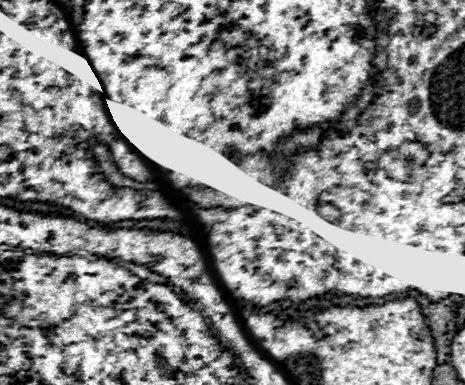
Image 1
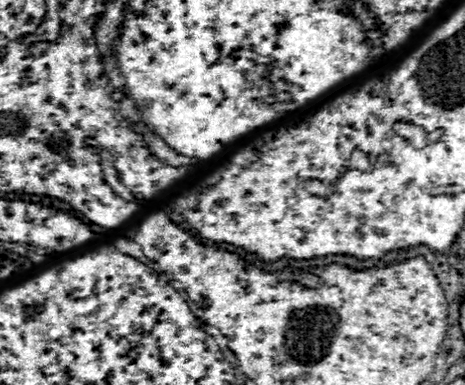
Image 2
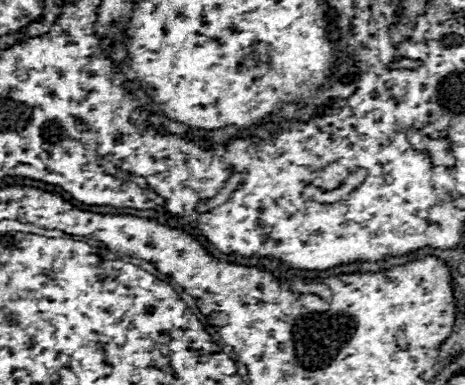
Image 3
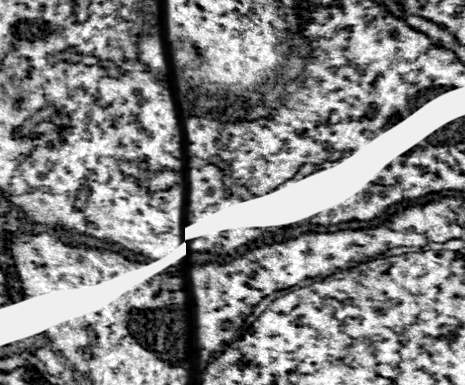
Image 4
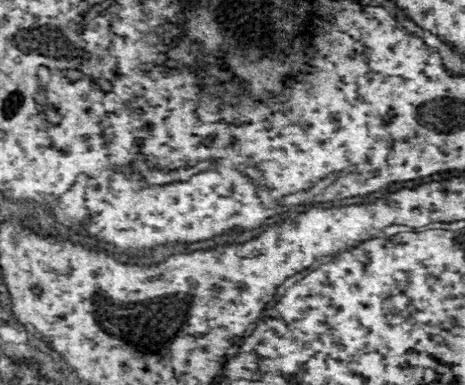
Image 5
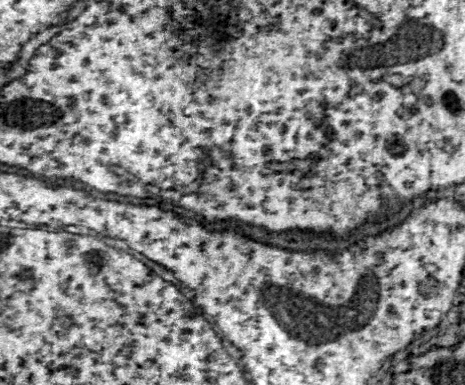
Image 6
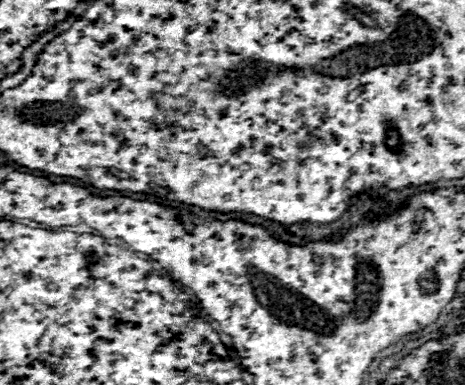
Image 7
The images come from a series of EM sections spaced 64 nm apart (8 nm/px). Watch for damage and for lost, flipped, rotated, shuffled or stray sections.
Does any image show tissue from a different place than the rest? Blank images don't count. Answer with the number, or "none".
none

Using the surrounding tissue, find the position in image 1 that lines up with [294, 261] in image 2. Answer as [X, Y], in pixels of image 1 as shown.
[293, 293]

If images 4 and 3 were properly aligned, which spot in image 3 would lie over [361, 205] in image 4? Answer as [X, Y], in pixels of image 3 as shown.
[98, 187]

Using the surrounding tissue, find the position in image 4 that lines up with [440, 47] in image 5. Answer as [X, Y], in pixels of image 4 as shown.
[426, 35]

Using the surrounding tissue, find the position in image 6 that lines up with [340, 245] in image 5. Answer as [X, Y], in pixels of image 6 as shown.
[124, 245]

